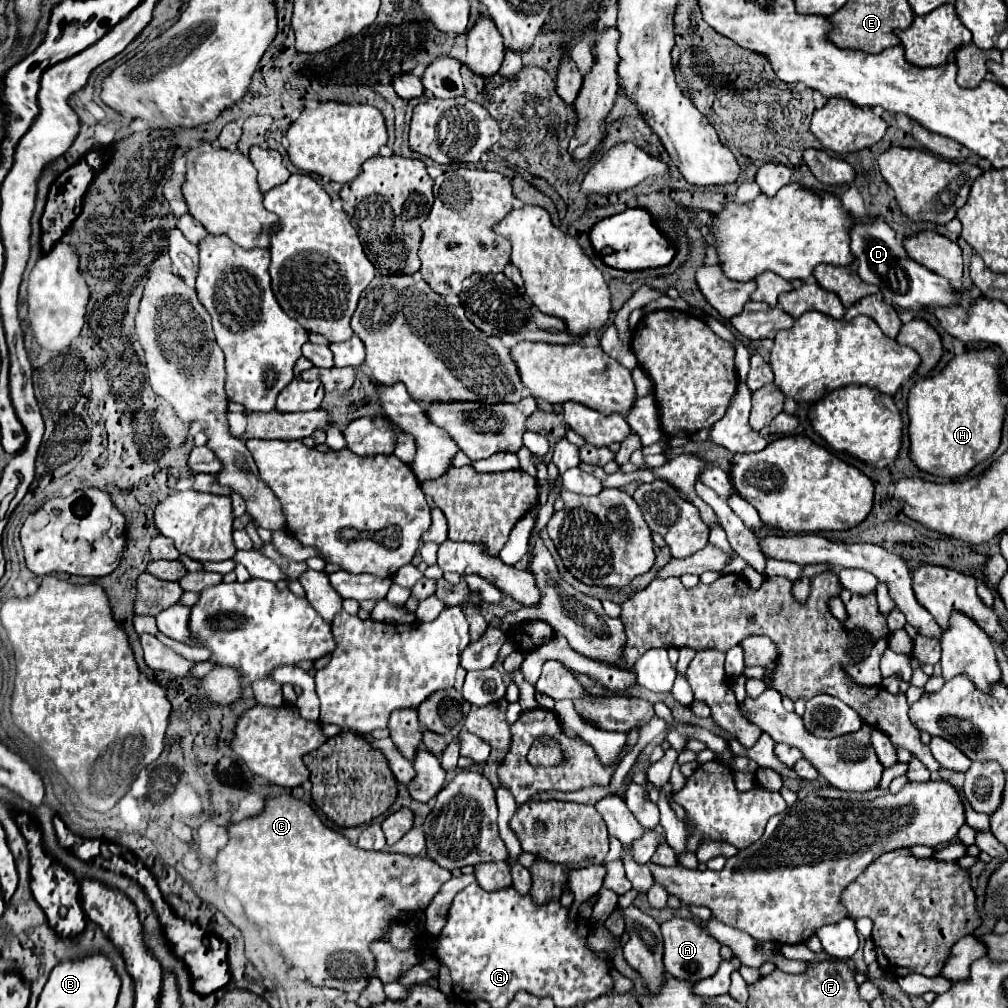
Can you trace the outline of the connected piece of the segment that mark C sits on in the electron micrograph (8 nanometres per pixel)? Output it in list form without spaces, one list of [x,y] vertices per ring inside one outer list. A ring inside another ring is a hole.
[[[280,795],[274,799],[266,799],[264,809],[248,819],[236,821],[232,825],[226,827],[228,829],[228,843],[226,847],[222,847],[214,859],[214,869],[216,873],[226,871],[228,873],[228,881],[226,881],[226,893],[232,893],[240,899],[244,913],[248,917],[248,921],[252,925],[256,925],[260,929],[260,933],[274,945],[280,949],[280,955],[290,961],[292,967],[300,969],[304,973],[304,977],[316,985],[316,987],[334,987],[334,989],[344,989],[344,991],[362,991],[366,987],[368,977],[374,975],[374,957],[368,949],[370,941],[386,935],[388,931],[388,921],[390,919],[400,919],[402,913],[408,911],[424,911],[428,907],[428,903],[432,901],[432,897],[438,893],[438,889],[452,877],[452,873],[440,865],[436,865],[434,861],[428,861],[428,857],[404,857],[400,853],[388,853],[388,851],[362,851],[358,847],[354,847],[344,835],[340,835],[338,831],[330,829],[326,823],[322,823],[322,819],[316,815],[316,811],[306,805],[304,801],[292,797],[292,795]]]

